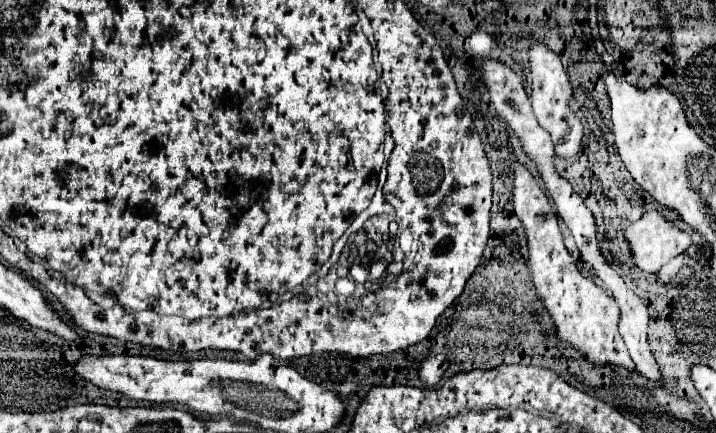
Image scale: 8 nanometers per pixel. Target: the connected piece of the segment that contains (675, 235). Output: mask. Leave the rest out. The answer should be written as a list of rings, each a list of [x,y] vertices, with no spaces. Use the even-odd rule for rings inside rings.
[[[646,211],[636,223],[632,223],[624,231],[624,239],[630,247],[632,263],[636,267],[640,267],[642,271],[646,271],[646,273],[658,273],[664,263],[668,263],[676,255],[684,253],[690,245],[690,235],[686,231],[680,231],[674,223],[668,223],[662,217],[662,213],[658,213],[658,211]]]

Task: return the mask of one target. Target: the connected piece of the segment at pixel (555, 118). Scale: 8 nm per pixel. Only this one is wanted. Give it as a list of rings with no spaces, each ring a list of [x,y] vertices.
[[[534,45],[528,51],[530,71],[532,71],[532,109],[538,123],[550,133],[552,143],[556,147],[556,155],[572,157],[582,149],[582,123],[570,107],[572,101],[572,87],[568,81],[566,71],[562,69],[560,57],[550,51],[546,45]]]

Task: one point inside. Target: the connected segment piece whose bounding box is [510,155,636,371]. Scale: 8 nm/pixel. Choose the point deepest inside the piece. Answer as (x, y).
(585, 317)

